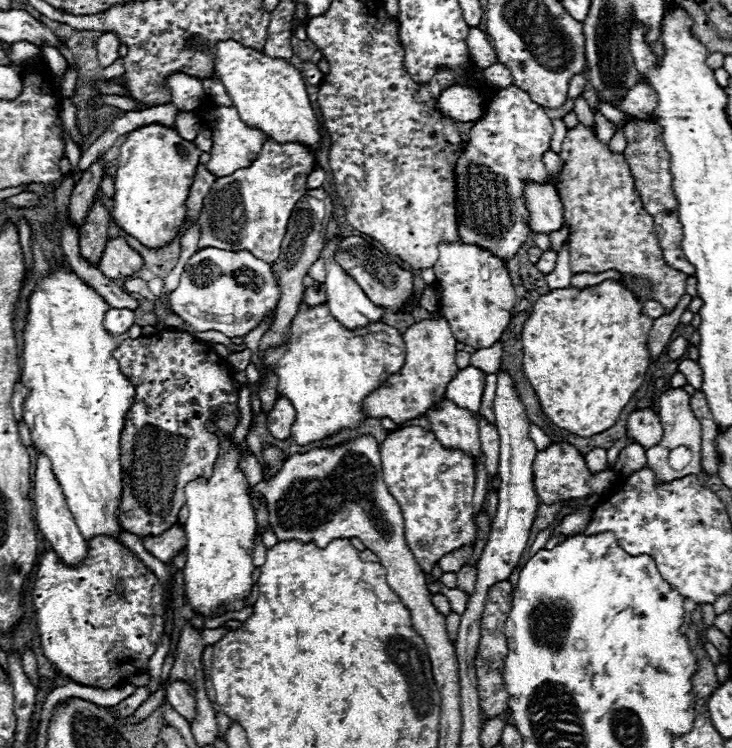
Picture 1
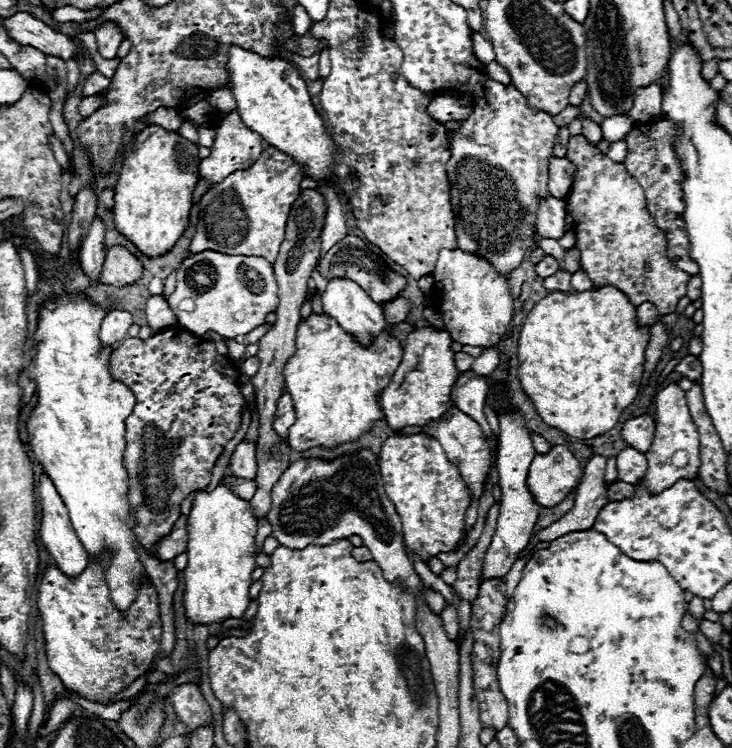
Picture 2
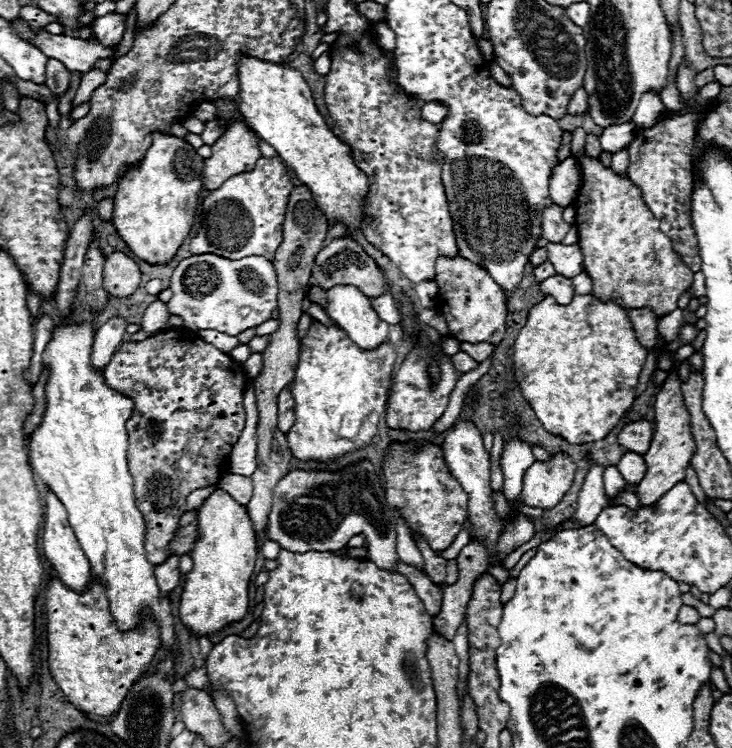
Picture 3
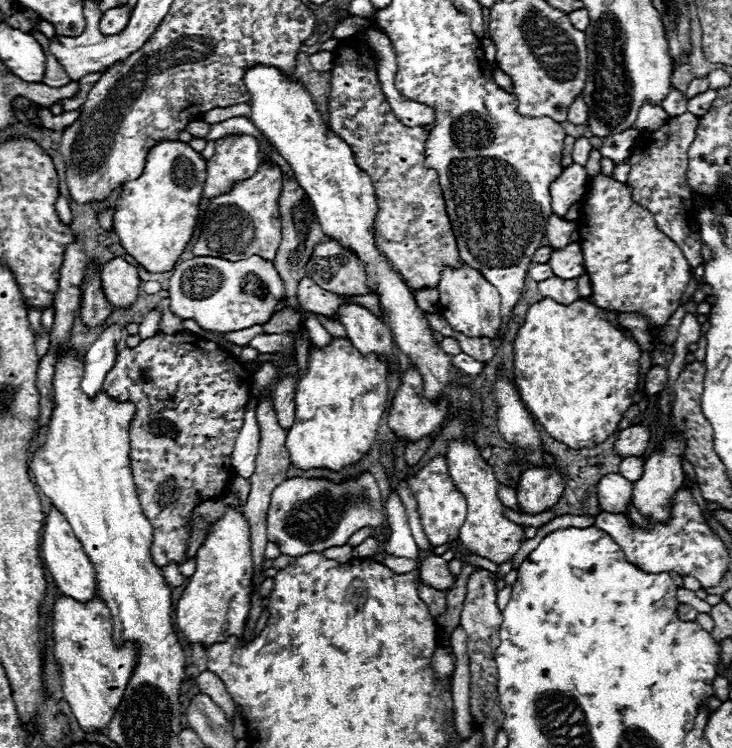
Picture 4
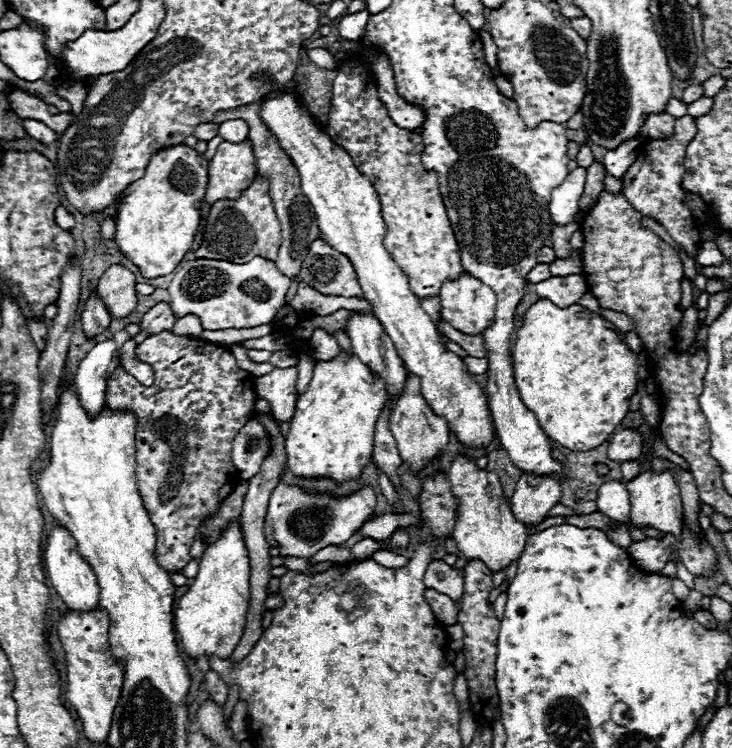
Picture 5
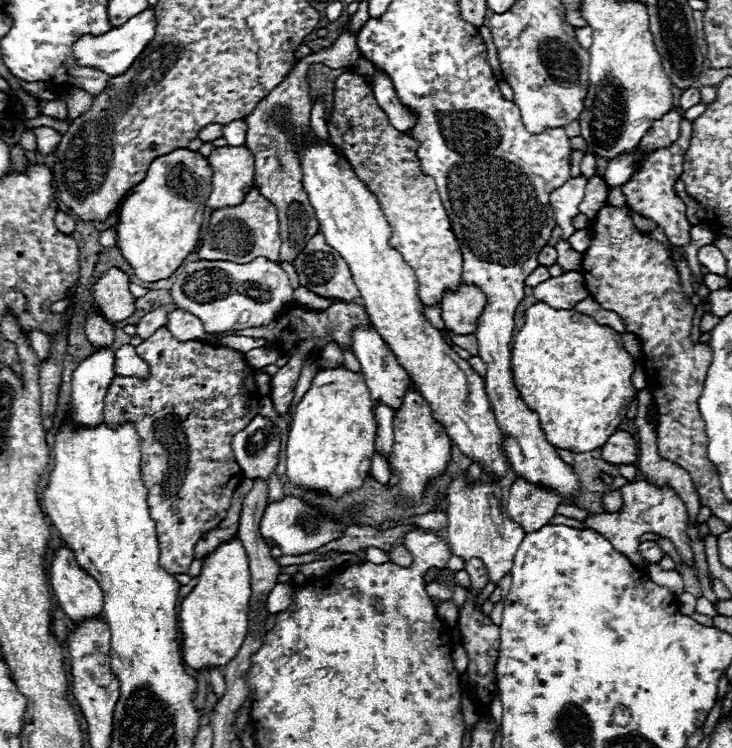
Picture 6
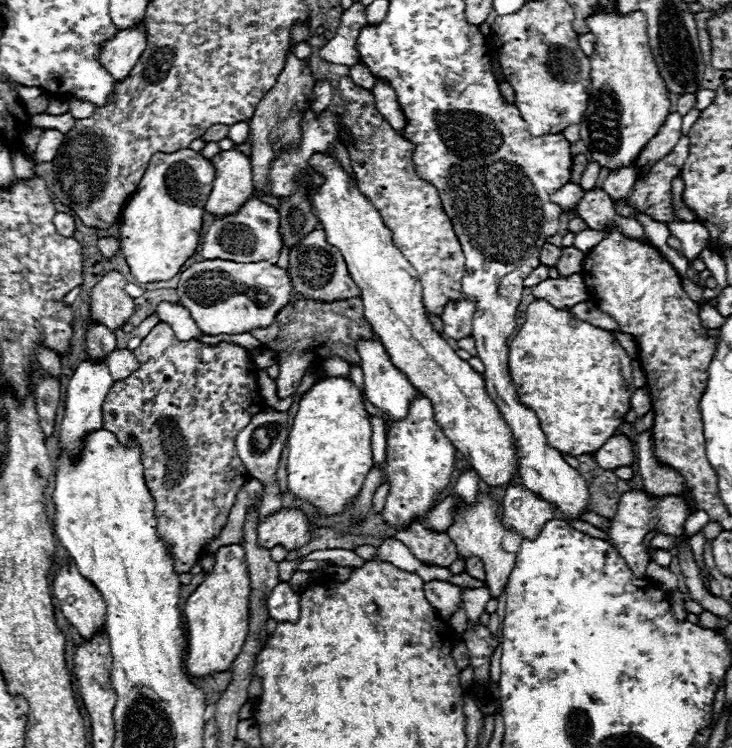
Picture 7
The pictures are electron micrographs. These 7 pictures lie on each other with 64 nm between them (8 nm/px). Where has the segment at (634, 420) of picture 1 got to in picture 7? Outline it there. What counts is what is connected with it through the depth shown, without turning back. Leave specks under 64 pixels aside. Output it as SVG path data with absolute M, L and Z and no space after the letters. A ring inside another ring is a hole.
M618 434L612 436L604 446L596 450L596 462L602 468L618 468L618 466L632 466L634 462L634 446L628 436Z

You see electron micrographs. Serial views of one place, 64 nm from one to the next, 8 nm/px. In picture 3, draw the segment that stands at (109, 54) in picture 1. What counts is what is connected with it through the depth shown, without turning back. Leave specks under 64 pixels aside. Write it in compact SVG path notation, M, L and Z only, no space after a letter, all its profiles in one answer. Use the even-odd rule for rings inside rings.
M114 12L102 16L92 26L92 32L96 34L100 44L104 44L104 46L116 46L122 40L124 30L126 30L124 18L120 14L114 14Z

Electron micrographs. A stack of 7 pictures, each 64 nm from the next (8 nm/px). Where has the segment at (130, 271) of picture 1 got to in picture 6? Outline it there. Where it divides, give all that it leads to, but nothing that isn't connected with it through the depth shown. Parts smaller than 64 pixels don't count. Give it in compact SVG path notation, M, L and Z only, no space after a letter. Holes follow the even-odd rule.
M110 268L94 286L94 304L106 320L122 322L136 310L136 298L128 290L130 278L120 268Z

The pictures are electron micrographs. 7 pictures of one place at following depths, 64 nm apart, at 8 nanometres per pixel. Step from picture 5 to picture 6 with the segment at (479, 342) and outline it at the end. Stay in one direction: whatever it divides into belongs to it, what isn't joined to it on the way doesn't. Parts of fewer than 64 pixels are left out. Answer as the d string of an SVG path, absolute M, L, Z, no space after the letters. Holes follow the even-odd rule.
M446 330L446 336L448 336L456 346L460 346L460 348L468 350L472 356L478 356L478 354L480 354L480 352L478 352L478 340L476 340L476 336L474 336L474 334L460 336L460 334L454 334L454 332Z

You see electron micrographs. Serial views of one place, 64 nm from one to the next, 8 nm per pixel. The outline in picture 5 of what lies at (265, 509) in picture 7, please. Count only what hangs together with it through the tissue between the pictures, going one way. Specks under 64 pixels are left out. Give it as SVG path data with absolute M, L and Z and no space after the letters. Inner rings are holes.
M248 420L232 442L232 462L242 480L258 474L268 452L268 434L258 420Z

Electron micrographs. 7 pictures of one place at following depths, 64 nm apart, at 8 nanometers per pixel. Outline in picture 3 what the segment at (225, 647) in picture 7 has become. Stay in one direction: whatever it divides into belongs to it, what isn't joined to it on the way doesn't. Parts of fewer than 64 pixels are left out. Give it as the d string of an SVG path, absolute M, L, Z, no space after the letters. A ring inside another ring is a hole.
M216 490L214 494L210 494L198 508L196 518L198 518L200 536L196 538L190 552L194 568L188 574L184 574L184 592L180 598L180 620L192 632L200 636L212 636L222 626L230 622L238 622L248 614L248 604L250 604L248 588L250 588L250 578L254 574L258 552L256 552L256 542L254 542L254 524L248 516L248 510L246 506L238 504L228 492Z

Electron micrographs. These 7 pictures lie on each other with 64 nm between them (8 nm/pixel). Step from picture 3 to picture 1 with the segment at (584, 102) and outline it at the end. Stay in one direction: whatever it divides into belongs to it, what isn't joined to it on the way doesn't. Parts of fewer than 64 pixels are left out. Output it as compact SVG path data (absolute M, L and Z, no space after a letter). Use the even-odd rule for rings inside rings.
M576 74L576 76L572 76L572 80L570 80L570 84L568 84L568 96L570 96L570 98L580 96L582 90L584 90L584 84L586 84L584 74Z

